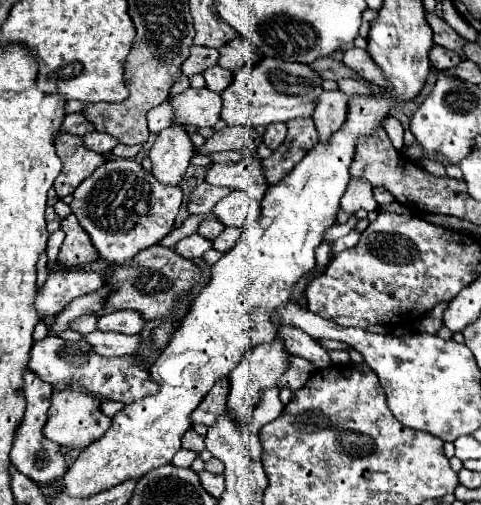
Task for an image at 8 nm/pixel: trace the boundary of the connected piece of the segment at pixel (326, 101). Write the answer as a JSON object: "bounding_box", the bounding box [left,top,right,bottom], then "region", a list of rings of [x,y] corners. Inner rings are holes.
{"bounding_box":[314,90,348,142],"region":[[[340,90],[324,92],[314,110],[314,124],[318,130],[318,140],[328,142],[334,132],[342,128],[348,114],[348,96]]]}

